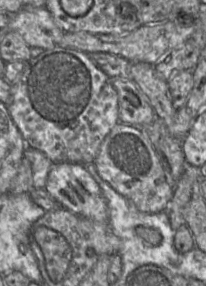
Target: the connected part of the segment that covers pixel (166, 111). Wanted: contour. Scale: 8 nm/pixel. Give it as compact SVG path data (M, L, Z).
M131 62L130 76L147 96L157 118L172 120L177 109L172 104L167 80L161 78L154 65L146 62Z

